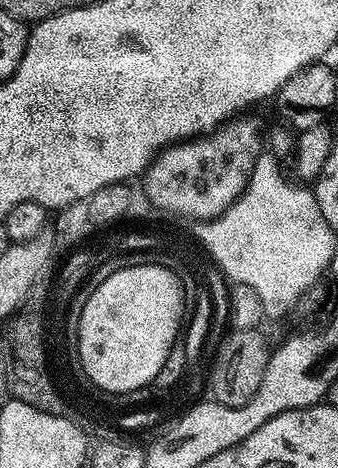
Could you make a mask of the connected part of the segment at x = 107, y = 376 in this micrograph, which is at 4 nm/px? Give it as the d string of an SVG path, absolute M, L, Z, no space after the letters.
M143 265L115 271L99 284L98 290L83 307L78 321L78 355L82 369L91 383L105 392L135 391L153 383L172 345L182 332L181 314L184 311L184 291L180 278L165 266Z

